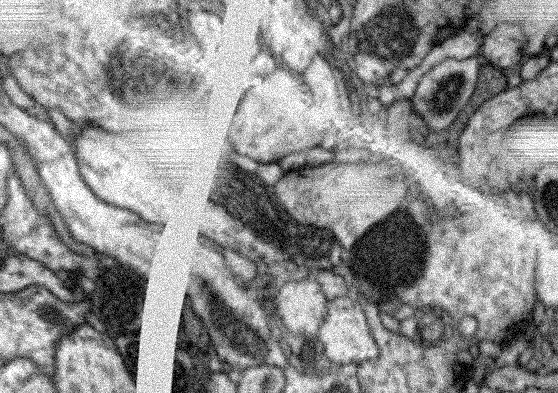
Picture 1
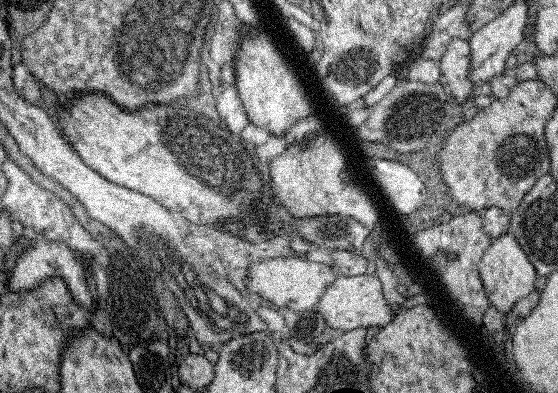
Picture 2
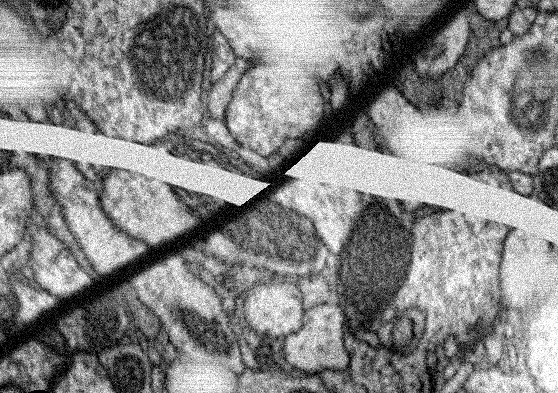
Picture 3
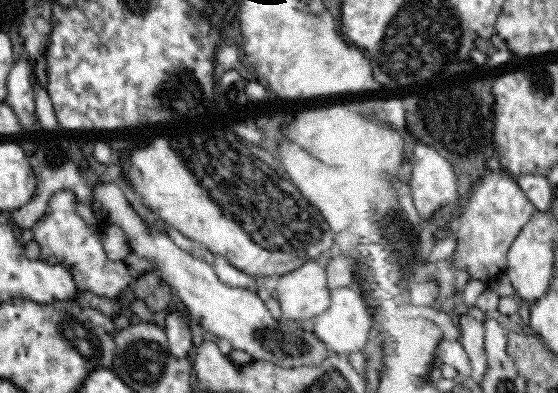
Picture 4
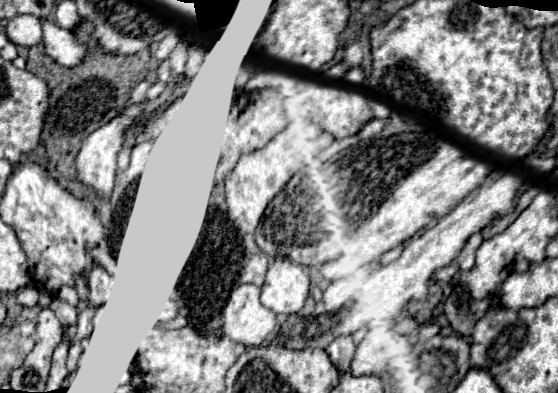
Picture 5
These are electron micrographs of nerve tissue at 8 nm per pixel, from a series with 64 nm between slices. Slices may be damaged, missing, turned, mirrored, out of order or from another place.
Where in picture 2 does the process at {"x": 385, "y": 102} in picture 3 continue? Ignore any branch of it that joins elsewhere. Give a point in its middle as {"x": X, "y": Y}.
{"x": 392, "y": 186}

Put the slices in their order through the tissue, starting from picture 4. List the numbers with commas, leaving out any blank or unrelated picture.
4, 5, 3, 1, 2

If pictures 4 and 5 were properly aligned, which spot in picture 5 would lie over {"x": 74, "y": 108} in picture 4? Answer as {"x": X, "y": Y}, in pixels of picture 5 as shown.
{"x": 517, "y": 136}

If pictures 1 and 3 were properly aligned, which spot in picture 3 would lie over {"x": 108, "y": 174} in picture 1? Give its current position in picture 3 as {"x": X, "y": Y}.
{"x": 124, "y": 204}

